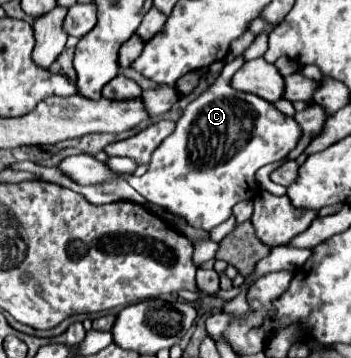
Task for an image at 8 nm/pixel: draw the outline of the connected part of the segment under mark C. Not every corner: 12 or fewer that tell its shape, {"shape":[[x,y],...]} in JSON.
{"shape":[[227,62],[129,184],[211,232],[301,126]]}

